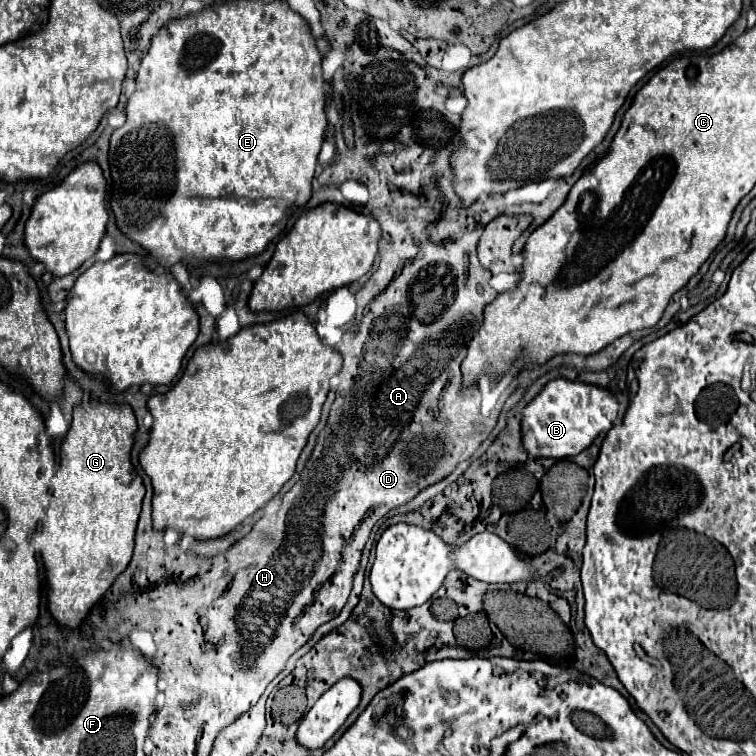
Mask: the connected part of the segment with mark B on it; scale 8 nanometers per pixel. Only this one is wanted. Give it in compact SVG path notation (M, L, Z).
M555 379L541 391L525 409L521 417L523 447L535 457L565 459L587 449L599 433L607 433L613 427L617 415L617 399L595 385Z

